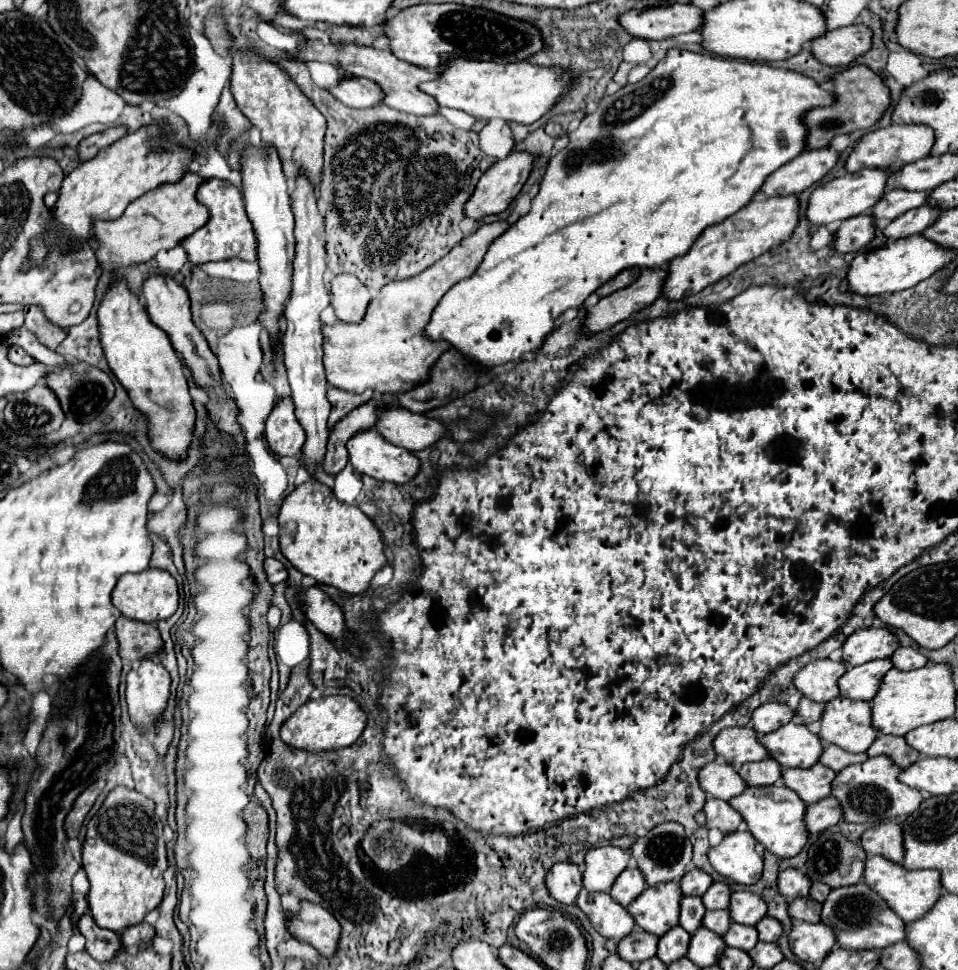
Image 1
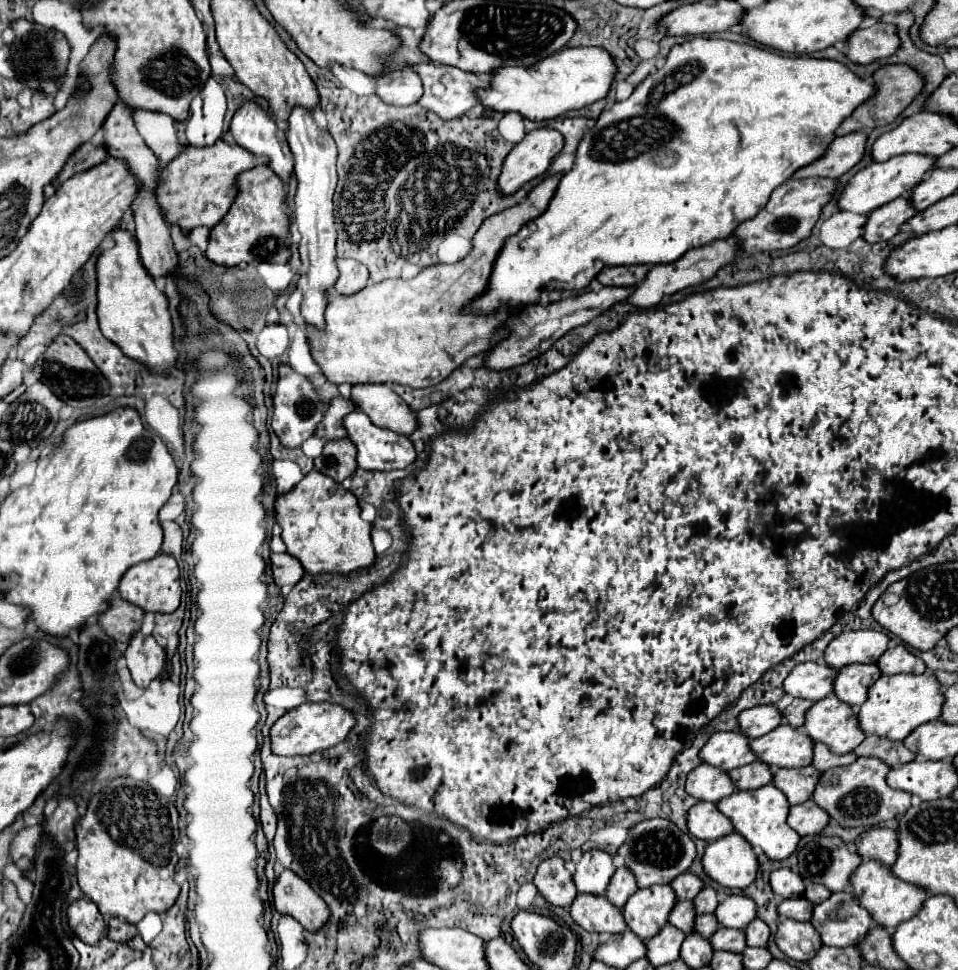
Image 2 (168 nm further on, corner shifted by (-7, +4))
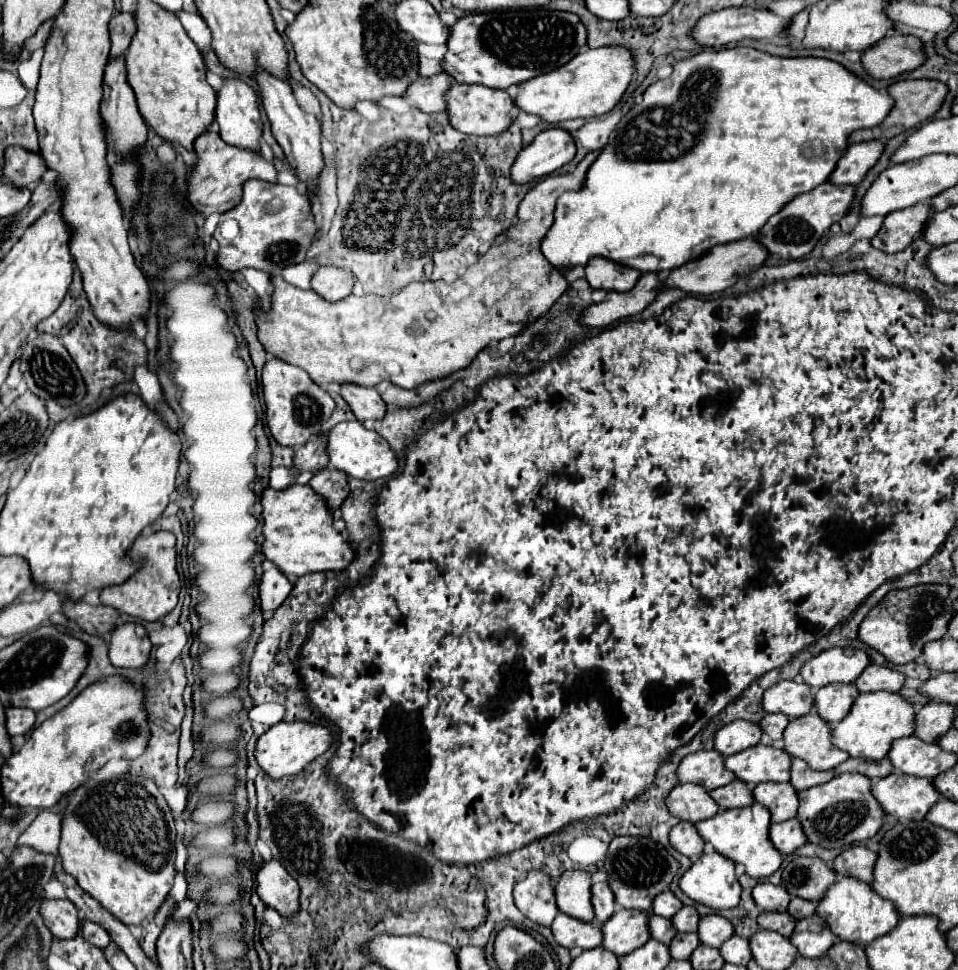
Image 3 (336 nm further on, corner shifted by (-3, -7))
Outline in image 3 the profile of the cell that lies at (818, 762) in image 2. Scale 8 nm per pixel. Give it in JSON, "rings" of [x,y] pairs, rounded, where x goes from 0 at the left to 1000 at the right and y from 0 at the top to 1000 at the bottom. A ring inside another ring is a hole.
{"rings":[[[834,781],[826,784],[826,804],[824,806],[826,806],[826,810],[830,810],[832,816],[849,812],[849,810],[855,810],[855,808],[861,808],[870,800],[872,798],[867,794],[863,794],[863,796],[851,796],[838,784],[834,784]]]}

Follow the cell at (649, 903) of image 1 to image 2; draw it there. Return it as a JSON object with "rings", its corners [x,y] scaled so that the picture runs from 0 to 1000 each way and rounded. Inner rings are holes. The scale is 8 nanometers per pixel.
{"rings":[[[698,910],[665,916],[652,931],[652,952],[675,970],[696,954],[696,943],[705,931],[705,919],[700,919]]]}

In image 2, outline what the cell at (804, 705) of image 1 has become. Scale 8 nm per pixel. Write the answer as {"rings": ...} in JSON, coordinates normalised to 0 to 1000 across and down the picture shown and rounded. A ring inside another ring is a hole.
{"rings":[[[830,721],[830,723],[817,733],[817,737],[819,737],[819,741],[822,741],[824,747],[828,747],[828,749],[834,752],[834,749],[838,749],[838,741],[840,741],[844,729],[847,729],[847,723],[844,723],[844,721]]]}

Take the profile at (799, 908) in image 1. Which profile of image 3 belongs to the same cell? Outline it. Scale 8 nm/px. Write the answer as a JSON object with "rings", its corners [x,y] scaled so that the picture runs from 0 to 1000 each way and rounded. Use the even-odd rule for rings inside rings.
{"rings":[[[796,940],[790,946],[790,953],[796,959],[807,959],[807,961],[813,961],[817,965],[824,965],[828,961],[830,951],[832,948],[826,946],[826,942],[822,942],[822,940]]]}

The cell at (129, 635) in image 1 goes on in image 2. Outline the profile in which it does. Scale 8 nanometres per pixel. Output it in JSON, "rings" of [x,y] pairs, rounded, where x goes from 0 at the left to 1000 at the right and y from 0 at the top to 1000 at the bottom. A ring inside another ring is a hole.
{"rings":[[[120,613],[116,618],[114,628],[108,634],[103,634],[103,640],[105,640],[108,651],[112,655],[116,655],[116,659],[135,663],[137,655],[141,655],[141,651],[147,648],[149,636],[151,636],[151,632],[147,626],[141,626],[133,620],[128,620],[124,613]]]}

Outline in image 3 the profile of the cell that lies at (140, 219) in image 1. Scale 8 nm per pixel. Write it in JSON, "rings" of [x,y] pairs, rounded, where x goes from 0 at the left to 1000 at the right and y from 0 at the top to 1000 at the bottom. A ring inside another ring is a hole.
{"rings":[[[229,136],[210,138],[204,144],[204,157],[208,161],[208,169],[201,171],[197,181],[197,206],[199,210],[210,210],[210,221],[218,223],[222,219],[237,219],[252,206],[252,194],[258,186],[270,184],[279,188],[289,188],[289,173],[285,165],[279,165],[275,159],[264,155],[254,155],[249,151],[241,151],[231,144]]]}

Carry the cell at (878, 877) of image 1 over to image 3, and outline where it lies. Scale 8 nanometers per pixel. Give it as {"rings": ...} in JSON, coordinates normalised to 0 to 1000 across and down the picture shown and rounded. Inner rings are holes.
{"rings":[[[874,903],[874,907],[865,913],[863,922],[853,930],[851,942],[863,951],[865,959],[870,959],[876,969],[895,975],[909,973],[913,967],[930,961],[936,953],[936,938],[930,930],[918,926],[907,911],[882,903]]]}

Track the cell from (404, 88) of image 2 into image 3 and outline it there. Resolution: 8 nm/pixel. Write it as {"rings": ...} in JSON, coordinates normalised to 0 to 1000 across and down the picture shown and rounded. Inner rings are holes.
{"rings":[[[460,74],[450,80],[437,80],[431,85],[423,97],[425,103],[431,103],[442,115],[462,115],[467,111],[465,97],[473,89],[475,80],[471,76]]]}

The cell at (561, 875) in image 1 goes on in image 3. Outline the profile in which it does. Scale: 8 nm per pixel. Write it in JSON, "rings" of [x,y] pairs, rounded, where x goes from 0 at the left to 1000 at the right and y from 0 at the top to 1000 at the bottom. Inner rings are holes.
{"rings":[[[554,897],[546,907],[542,907],[535,915],[535,926],[544,942],[565,955],[575,955],[584,940],[575,905],[565,897]]]}

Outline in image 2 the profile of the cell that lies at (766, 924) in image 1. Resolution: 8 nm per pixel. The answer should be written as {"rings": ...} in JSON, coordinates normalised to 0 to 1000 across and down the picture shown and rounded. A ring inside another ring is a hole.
{"rings":[[[794,947],[784,949],[778,960],[780,960],[780,974],[782,976],[799,976],[803,970],[803,964],[805,964],[803,954]]]}

